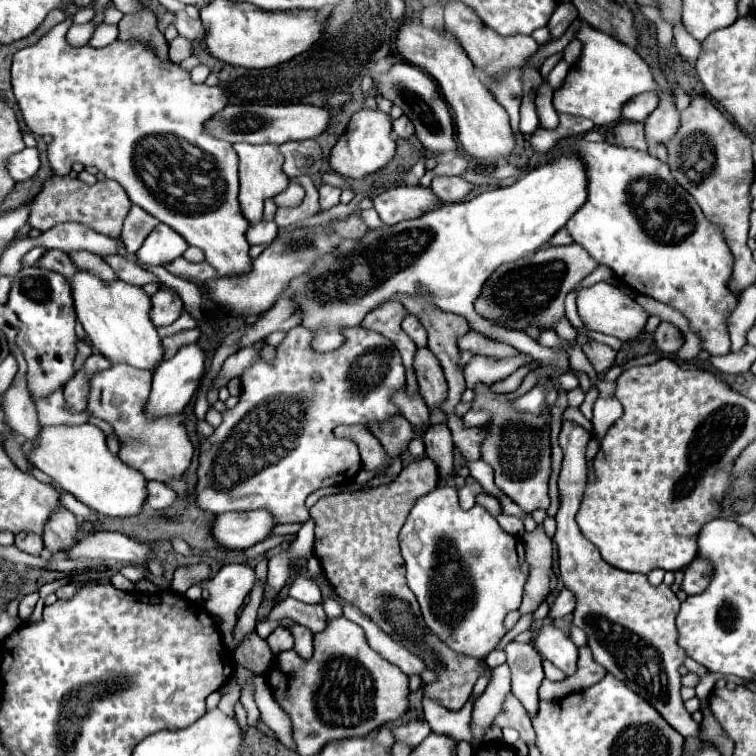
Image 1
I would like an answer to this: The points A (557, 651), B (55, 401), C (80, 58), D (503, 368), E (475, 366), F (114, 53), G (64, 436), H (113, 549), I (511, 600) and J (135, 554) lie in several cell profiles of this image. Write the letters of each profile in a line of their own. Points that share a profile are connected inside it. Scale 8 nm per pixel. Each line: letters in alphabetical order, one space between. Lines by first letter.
A
B
C F
D E
G
H J
I

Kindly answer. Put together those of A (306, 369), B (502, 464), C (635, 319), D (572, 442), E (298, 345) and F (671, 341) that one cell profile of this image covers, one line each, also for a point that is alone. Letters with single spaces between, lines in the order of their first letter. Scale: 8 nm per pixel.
A E
B
C
D
F

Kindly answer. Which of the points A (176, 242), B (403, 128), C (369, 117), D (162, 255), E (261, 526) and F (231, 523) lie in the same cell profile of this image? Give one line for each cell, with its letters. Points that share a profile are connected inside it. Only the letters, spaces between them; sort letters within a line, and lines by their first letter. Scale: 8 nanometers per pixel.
A D
B
C
E F

